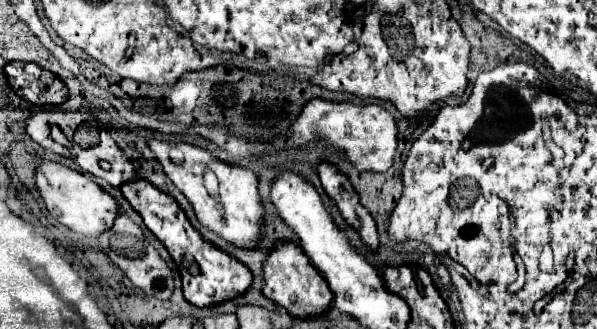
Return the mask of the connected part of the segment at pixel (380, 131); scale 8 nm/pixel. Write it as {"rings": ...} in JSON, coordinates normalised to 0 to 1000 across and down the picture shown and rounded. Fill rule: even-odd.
{"rings":[[[523,298],[506,322],[503,353],[482,389],[482,407],[476,419],[482,444],[506,444],[526,419],[546,419],[556,444],[580,462],[596,517],[647,523],[660,492],[667,444],[667,383],[657,340],[637,316],[603,322],[596,310],[549,310],[539,298]]]}

